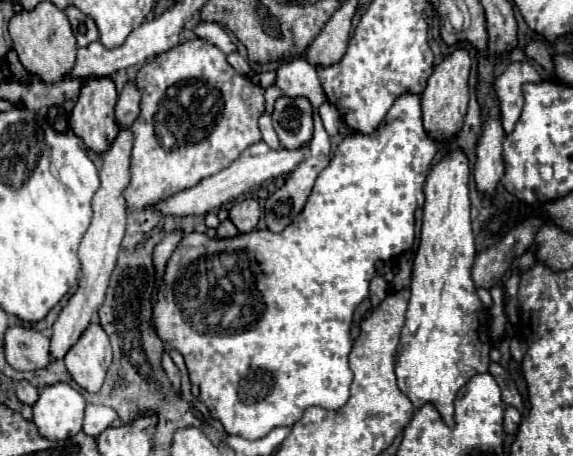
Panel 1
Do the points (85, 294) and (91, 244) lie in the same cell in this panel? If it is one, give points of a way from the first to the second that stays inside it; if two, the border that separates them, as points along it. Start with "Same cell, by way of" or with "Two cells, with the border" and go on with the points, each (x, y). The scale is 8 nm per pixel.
Same cell, by way of (95, 269)

